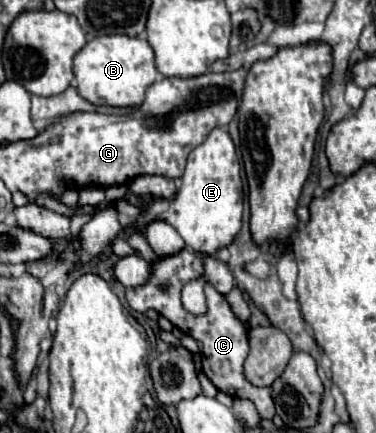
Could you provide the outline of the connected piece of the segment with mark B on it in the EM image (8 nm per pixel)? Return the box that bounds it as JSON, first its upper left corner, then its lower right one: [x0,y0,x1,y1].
[73,35,157,107]

